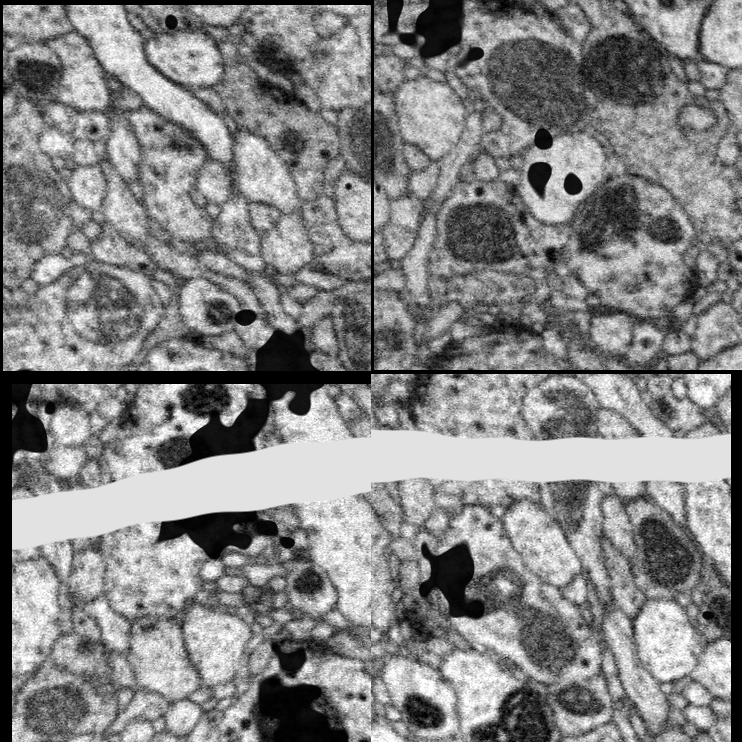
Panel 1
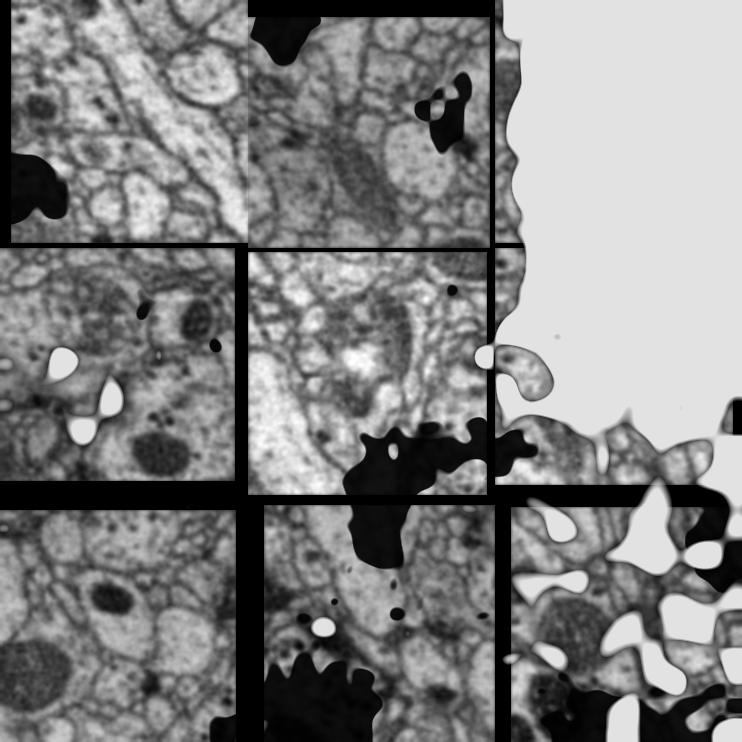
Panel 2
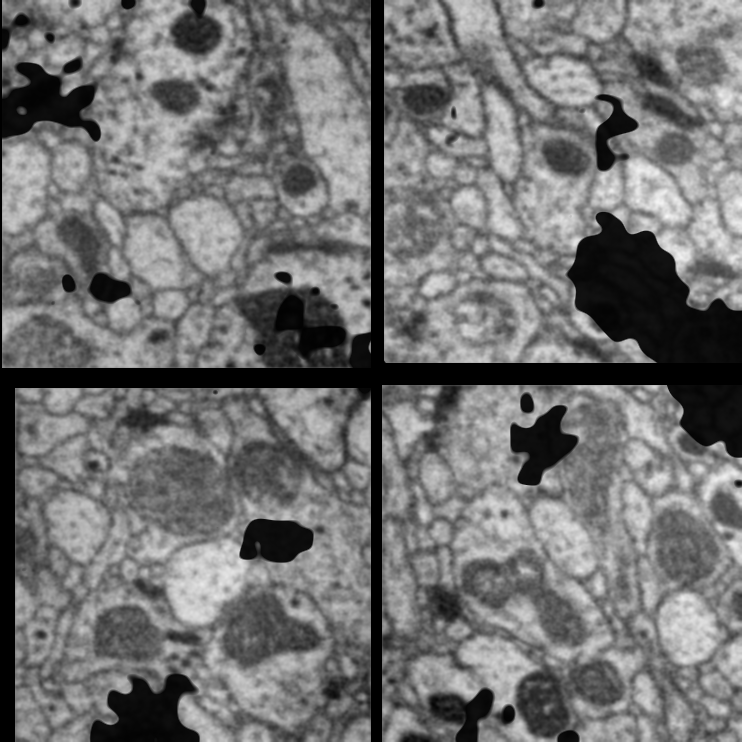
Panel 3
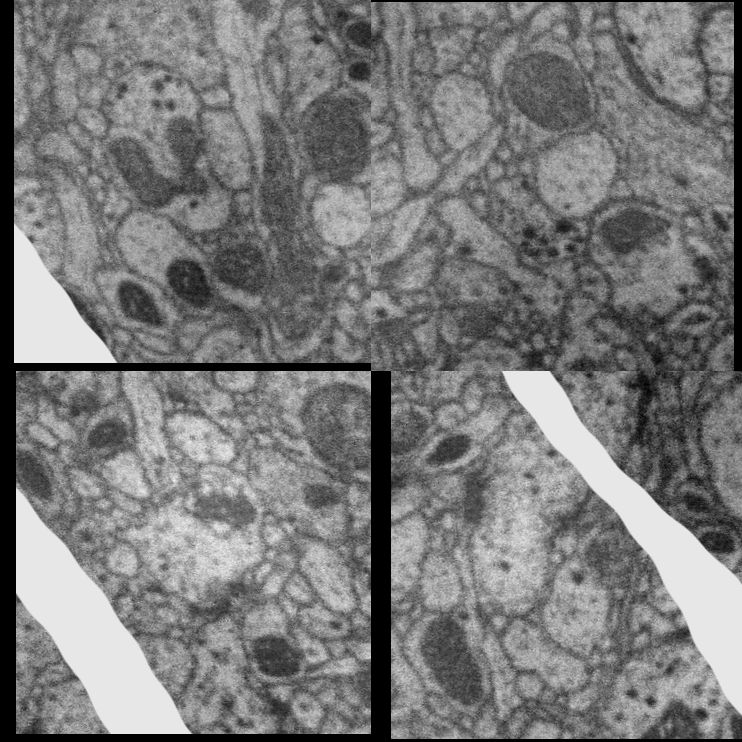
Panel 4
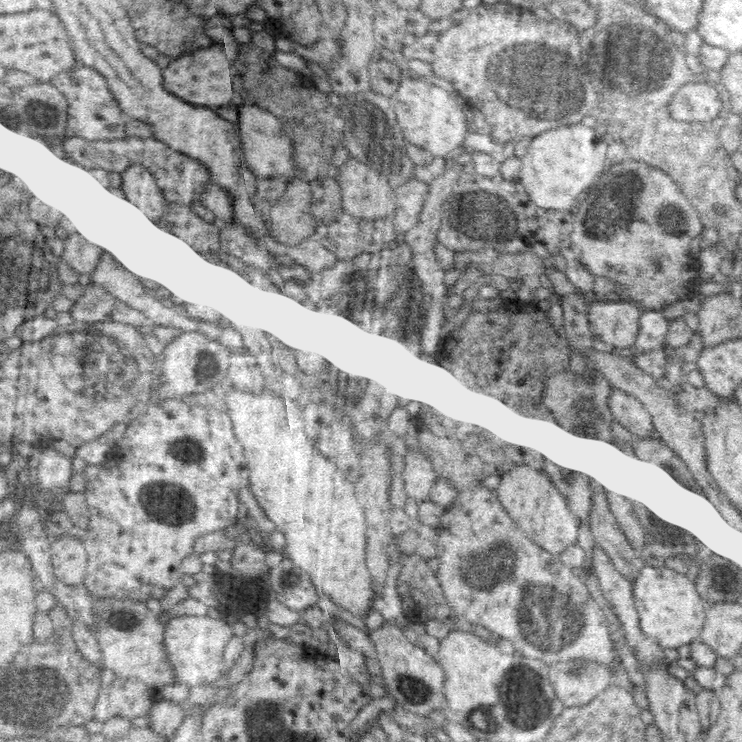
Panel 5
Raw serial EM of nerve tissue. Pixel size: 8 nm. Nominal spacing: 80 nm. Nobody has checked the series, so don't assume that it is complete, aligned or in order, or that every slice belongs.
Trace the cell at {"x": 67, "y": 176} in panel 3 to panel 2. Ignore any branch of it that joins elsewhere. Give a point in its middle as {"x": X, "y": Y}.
{"x": 61, "y": 537}

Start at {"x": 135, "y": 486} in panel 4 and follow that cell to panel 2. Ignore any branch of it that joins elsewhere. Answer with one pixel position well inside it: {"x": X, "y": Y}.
{"x": 93, "y": 105}

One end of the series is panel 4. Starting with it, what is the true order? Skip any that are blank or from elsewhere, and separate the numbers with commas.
4, 3, 1, 5, 2

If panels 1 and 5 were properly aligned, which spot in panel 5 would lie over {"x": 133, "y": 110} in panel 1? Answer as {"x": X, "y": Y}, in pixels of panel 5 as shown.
{"x": 146, "y": 138}

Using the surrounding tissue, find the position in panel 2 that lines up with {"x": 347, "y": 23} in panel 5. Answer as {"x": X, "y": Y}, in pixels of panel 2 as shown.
{"x": 335, "y": 72}

